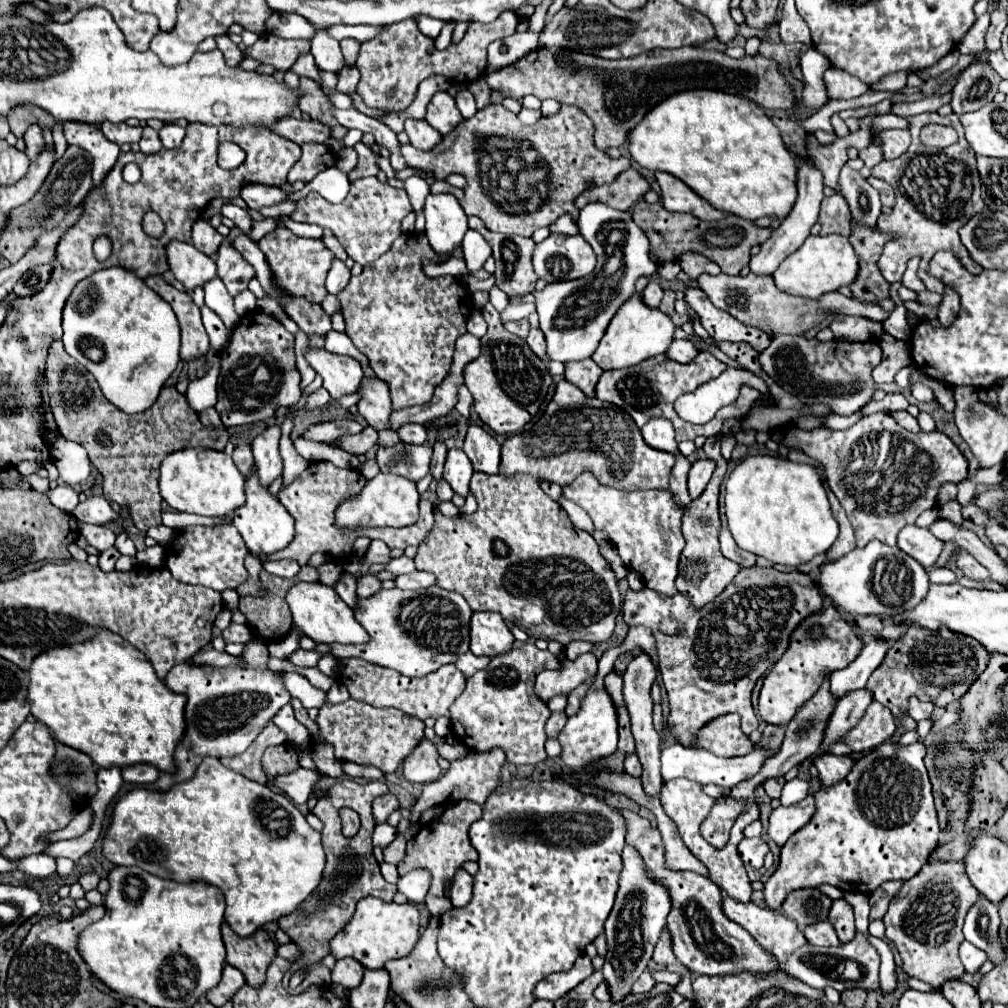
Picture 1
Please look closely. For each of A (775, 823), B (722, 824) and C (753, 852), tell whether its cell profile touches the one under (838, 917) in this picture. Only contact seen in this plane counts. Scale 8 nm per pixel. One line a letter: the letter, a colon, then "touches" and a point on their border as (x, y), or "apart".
A: apart
B: apart
C: apart

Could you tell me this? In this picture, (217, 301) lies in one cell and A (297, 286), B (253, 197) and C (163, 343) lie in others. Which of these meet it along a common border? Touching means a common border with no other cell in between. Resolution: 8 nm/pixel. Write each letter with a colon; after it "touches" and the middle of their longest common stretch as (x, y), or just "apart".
A: apart
B: apart
C: apart

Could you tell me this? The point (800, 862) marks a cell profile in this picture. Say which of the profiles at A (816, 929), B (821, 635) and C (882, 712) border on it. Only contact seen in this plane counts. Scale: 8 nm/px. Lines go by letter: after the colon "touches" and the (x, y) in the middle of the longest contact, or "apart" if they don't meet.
A: apart
B: apart
C: touches (877, 746)

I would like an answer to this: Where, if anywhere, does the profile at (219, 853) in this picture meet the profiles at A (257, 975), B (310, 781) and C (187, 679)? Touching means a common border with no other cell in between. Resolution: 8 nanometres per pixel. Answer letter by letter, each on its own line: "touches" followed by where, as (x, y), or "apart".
A: touches (238, 933)
B: touches (285, 794)
C: touches (187, 779)

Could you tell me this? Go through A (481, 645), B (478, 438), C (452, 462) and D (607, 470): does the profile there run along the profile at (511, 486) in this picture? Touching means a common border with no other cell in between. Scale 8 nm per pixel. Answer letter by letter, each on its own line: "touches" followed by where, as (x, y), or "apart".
A: touches (493, 611)
B: touches (482, 471)
C: touches (470, 480)
D: touches (520, 474)

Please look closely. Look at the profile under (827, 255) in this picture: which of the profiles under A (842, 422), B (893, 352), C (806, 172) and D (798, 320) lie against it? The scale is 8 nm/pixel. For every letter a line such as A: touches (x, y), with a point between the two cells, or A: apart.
A: apart
B: apart
C: touches (791, 252)
D: touches (798, 295)

